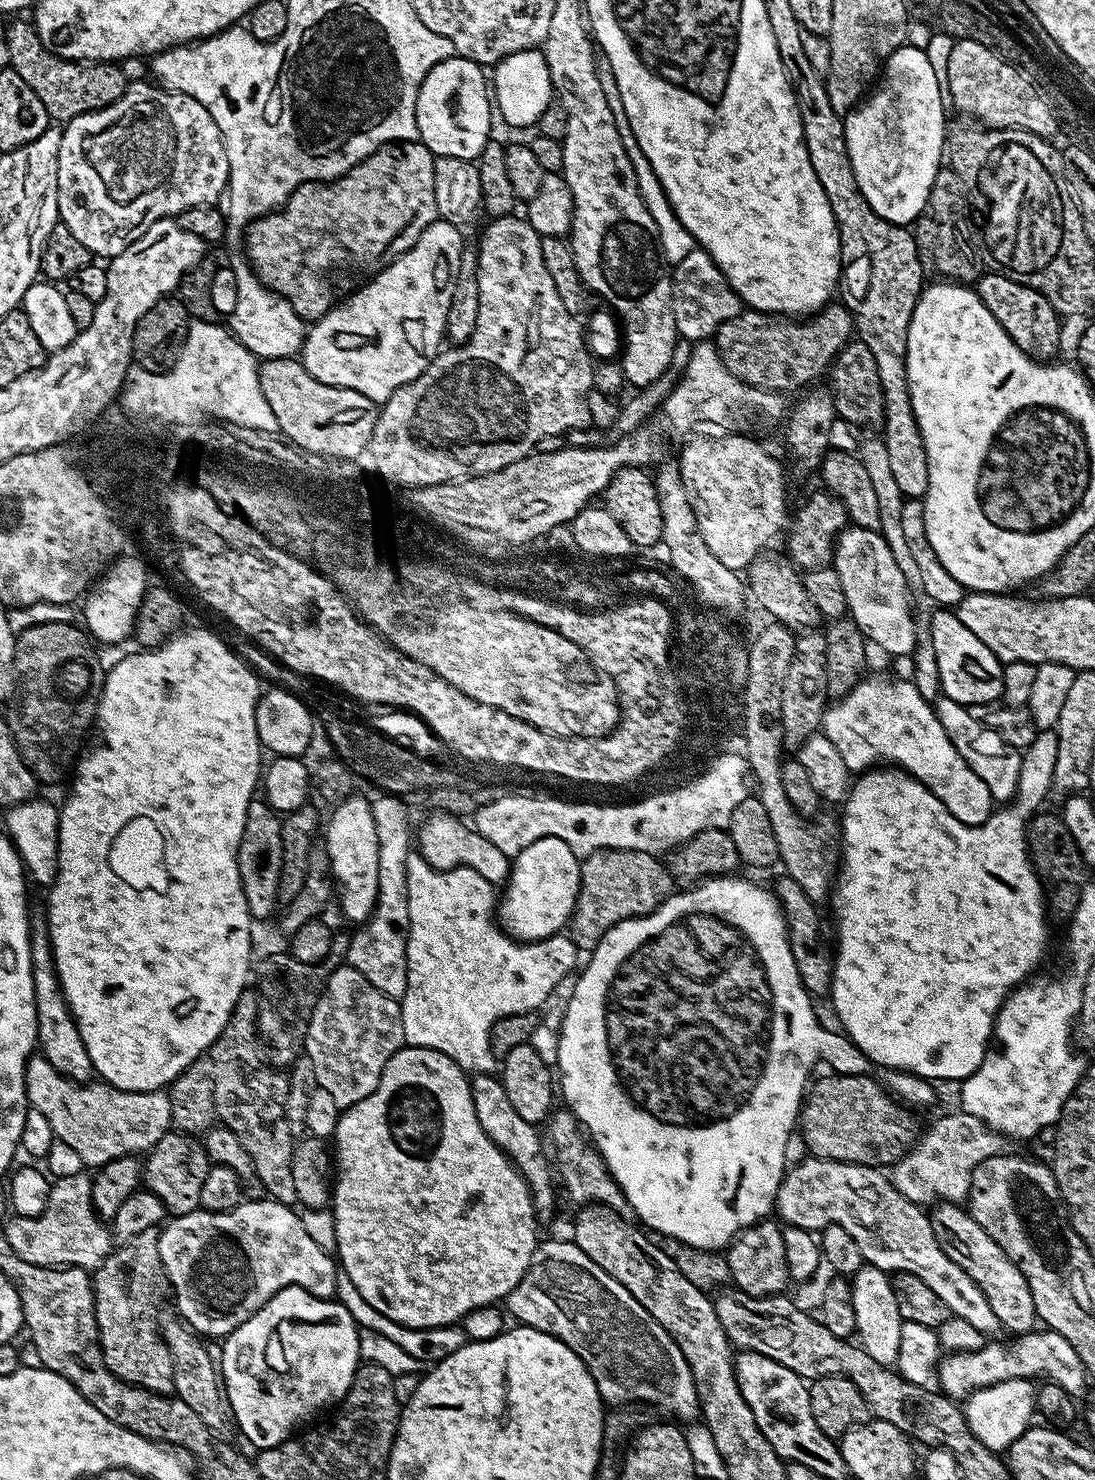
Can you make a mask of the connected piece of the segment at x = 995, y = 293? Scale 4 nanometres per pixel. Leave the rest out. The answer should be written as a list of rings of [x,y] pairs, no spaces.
[[[985,271],[976,281],[974,290],[979,294],[980,301],[994,314],[998,326],[1010,334],[1014,346],[1018,346],[1034,360],[1048,362],[1060,348],[1060,313],[1050,306],[1050,302],[1038,290],[1026,286],[1022,282],[1014,282],[1014,278],[1006,278],[997,272]]]

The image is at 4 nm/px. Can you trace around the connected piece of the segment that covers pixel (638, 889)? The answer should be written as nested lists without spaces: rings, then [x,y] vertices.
[[[604,848],[601,852],[585,856],[580,866],[580,889],[570,921],[571,938],[581,953],[591,953],[615,924],[648,915],[673,891],[673,878],[659,855]]]

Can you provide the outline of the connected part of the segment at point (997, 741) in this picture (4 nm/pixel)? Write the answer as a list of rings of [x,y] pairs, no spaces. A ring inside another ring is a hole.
[[[941,695],[934,704],[936,717],[942,722],[950,742],[954,742],[954,750],[966,758],[970,770],[986,782],[986,790],[990,790],[993,801],[1008,802],[1015,797],[1018,778],[1020,777],[1020,762],[1022,752],[1019,748],[1011,748],[1004,741],[1002,734],[998,734],[988,727],[983,719],[975,716],[971,707],[959,704],[950,699],[949,696]]]

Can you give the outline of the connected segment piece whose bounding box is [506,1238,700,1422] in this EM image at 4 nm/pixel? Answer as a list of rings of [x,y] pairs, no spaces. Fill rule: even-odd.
[[[571,1239],[537,1243],[526,1274],[506,1297],[507,1304],[507,1315],[516,1319],[513,1321],[549,1332],[554,1338],[566,1342],[566,1346],[570,1346],[570,1350],[574,1350],[574,1354],[582,1358],[605,1405],[657,1404],[662,1411],[677,1416],[672,1417],[677,1421],[692,1422],[700,1416],[700,1399],[696,1393],[692,1371],[672,1335],[658,1322],[654,1322],[646,1306],[642,1306],[642,1302],[638,1302],[638,1298],[634,1298],[634,1294],[630,1294],[630,1290],[622,1286],[622,1282],[610,1278],[610,1274],[606,1274],[602,1266],[590,1262],[590,1258],[586,1258],[586,1254],[582,1254],[582,1250],[578,1250]]]

